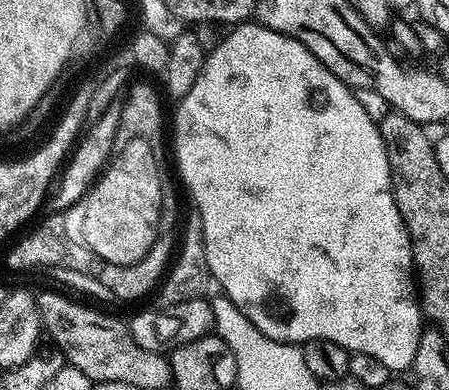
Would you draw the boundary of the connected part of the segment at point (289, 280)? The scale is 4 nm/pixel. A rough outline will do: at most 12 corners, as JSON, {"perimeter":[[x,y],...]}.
{"perimeter":[[255,20],[175,103],[211,281],[407,371],[378,123]]}

